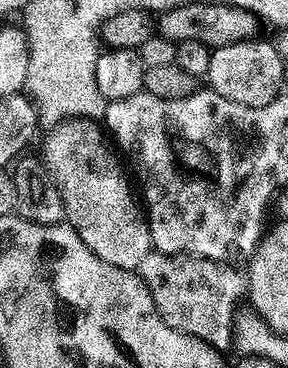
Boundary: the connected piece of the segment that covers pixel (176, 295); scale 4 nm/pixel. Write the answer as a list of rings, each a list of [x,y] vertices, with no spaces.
[[[187,260],[185,264],[173,264],[169,270],[162,274],[148,279],[149,291],[152,299],[155,300],[160,318],[171,328],[175,328],[180,334],[195,338],[204,342],[218,352],[225,352],[225,349],[232,347],[234,343],[234,330],[239,305],[237,302],[244,297],[247,284],[244,277],[238,276],[236,267],[226,266],[224,263],[217,263],[200,260]]]

